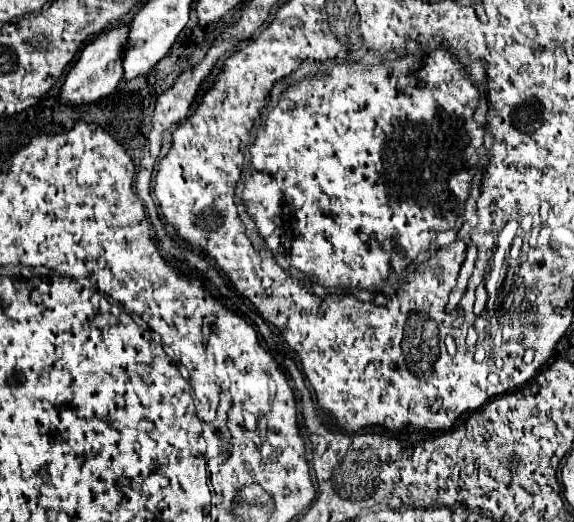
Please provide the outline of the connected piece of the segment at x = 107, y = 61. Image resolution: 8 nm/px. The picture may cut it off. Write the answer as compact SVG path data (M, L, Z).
M122 24L122 26L116 26L116 28L110 28L110 30L104 30L100 36L96 36L80 54L78 62L74 64L74 68L68 72L66 76L66 82L60 90L60 100L64 104L88 104L88 102L94 102L94 100L100 100L104 96L108 96L116 86L118 82L122 80L122 52L128 44L124 44L124 40L128 40L128 24Z

